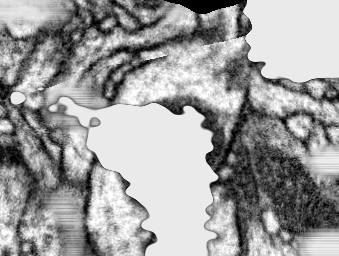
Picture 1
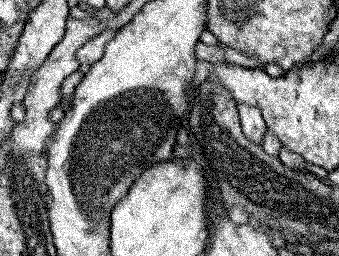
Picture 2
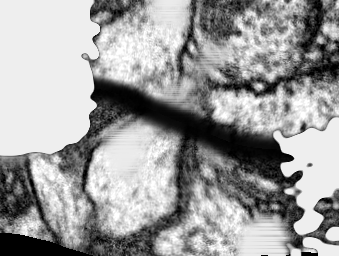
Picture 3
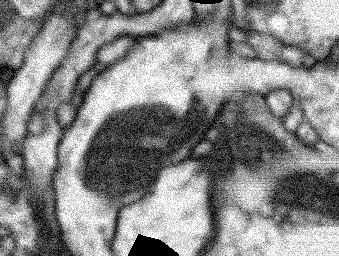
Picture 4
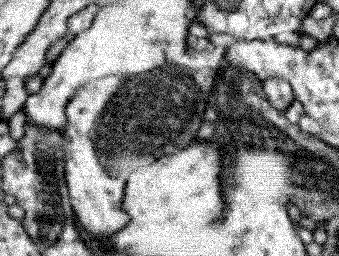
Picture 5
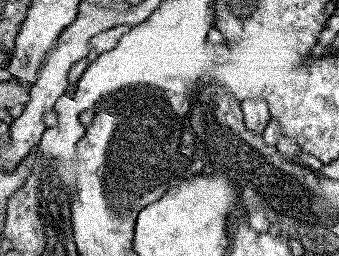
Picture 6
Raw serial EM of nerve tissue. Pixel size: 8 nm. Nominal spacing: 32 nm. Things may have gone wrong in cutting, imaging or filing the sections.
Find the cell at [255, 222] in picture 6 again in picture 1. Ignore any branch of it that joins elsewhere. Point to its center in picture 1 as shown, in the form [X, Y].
[271, 219]

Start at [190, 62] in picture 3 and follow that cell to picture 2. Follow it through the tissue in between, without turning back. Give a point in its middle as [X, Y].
[210, 54]

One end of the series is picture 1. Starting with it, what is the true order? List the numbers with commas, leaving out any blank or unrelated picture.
1, 4, 5, 6, 2, 3

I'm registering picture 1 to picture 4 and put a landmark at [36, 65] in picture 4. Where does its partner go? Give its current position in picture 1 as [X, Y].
[29, 82]

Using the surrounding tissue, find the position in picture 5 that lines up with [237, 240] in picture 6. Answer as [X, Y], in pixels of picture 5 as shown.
[235, 204]

